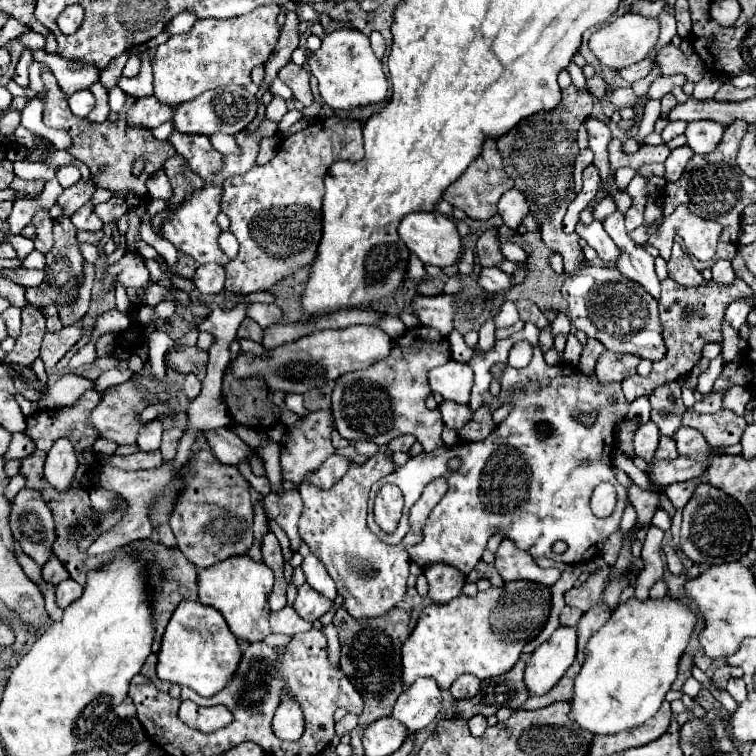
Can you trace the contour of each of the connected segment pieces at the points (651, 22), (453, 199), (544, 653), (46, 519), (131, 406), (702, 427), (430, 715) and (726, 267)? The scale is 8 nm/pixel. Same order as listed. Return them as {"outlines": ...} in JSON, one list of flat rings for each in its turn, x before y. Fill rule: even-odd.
{"outlines":[[[626,13,618,19,614,19,612,23,604,25,602,29,594,31,590,37,590,51,594,53,594,57,604,65,610,67,614,71,620,71,628,65,634,65,642,59,646,59,646,55,650,53,650,49,656,45,658,39,658,19,646,19,634,13]],[[486,141,484,145,484,155,478,157,478,161,474,161,452,185,450,189,446,189,444,193,444,199,456,207,456,209,462,209,468,217,472,219,490,219,496,215,496,205,498,205,498,199,514,187,514,181,506,175,504,171,504,165,502,165,502,159,500,159,500,153,496,149,496,143,494,141]],[[558,627,548,641,530,655,524,671,524,683,532,697,546,695,576,659,576,629]],[[28,487,20,489,12,501,10,527,22,551,42,567,52,555,56,533,52,513,40,493]],[[122,383,112,387,102,395,100,405,92,411,92,425,100,429,100,435,116,441,118,445,136,443,138,429,138,413,148,405,144,395,134,389,130,383]],[[688,409,682,417,682,425,698,429,714,449,724,449,740,441,748,423,730,409,720,409,712,415]],[[418,677,408,689,404,689,394,705,392,717,400,721,410,733,424,729,432,723,442,709,442,697,436,681]],[[716,261,714,267,712,267,712,279,714,279,716,283,722,283,722,285,734,283,736,275,734,275,734,271,732,271,730,261]]]}

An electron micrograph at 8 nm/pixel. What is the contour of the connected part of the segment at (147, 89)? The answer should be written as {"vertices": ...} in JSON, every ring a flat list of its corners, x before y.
{"vertices":[[142,47,140,51,141,69,134,78,122,75,118,80,118,86,128,95,134,98,142,98,153,95,153,72,147,53,148,48]]}

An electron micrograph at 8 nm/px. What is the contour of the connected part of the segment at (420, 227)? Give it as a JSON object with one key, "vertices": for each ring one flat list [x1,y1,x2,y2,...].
{"vertices":[[440,211,432,213,412,213,406,217,398,227,400,239,408,245,408,249,418,255,418,259,424,265,436,265,436,267,450,267,456,265,464,253,464,245,460,239,460,233,456,229,456,223,442,215]]}

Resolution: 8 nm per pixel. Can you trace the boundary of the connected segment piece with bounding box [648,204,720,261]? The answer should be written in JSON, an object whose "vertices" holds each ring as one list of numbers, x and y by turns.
{"vertices":[[679,205,676,210,666,217,660,229,648,225,648,243,660,251,662,259,670,259,672,237,680,235,686,243,686,251,698,261,710,261,716,253,716,243,720,237,720,223,702,219,691,213,687,205]]}

